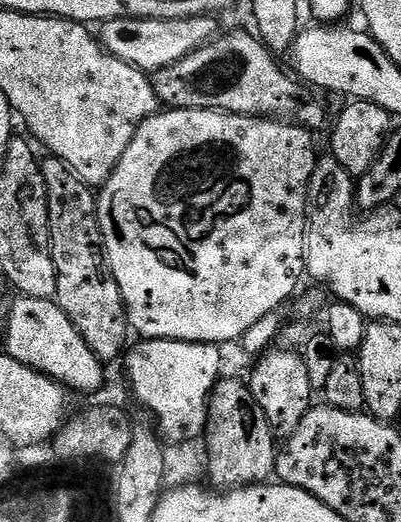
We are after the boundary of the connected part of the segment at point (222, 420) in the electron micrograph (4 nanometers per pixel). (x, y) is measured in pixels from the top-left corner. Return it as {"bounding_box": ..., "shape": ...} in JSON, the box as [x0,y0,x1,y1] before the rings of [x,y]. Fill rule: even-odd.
{"bounding_box":[204,377,279,491],"shape":[[[221,377],[214,385],[209,395],[204,441],[209,450],[207,475],[209,471],[209,479],[214,483],[210,484],[214,488],[236,491],[238,487],[255,487],[264,484],[274,474],[279,447],[267,417],[263,417],[244,378]]]}

